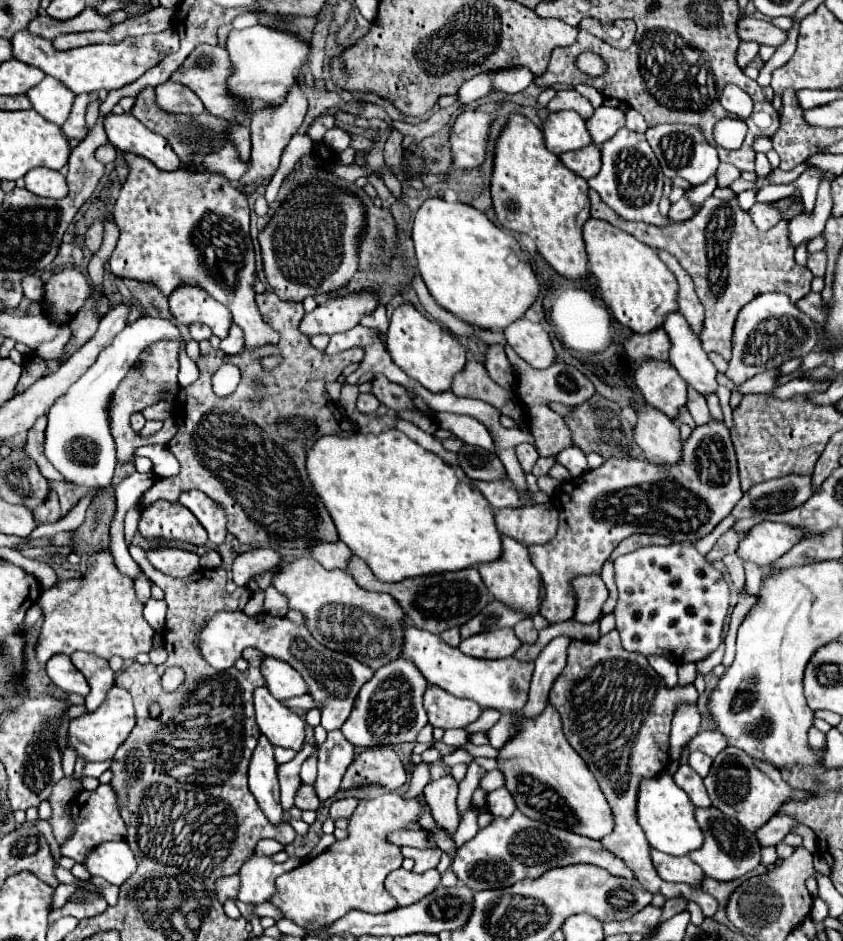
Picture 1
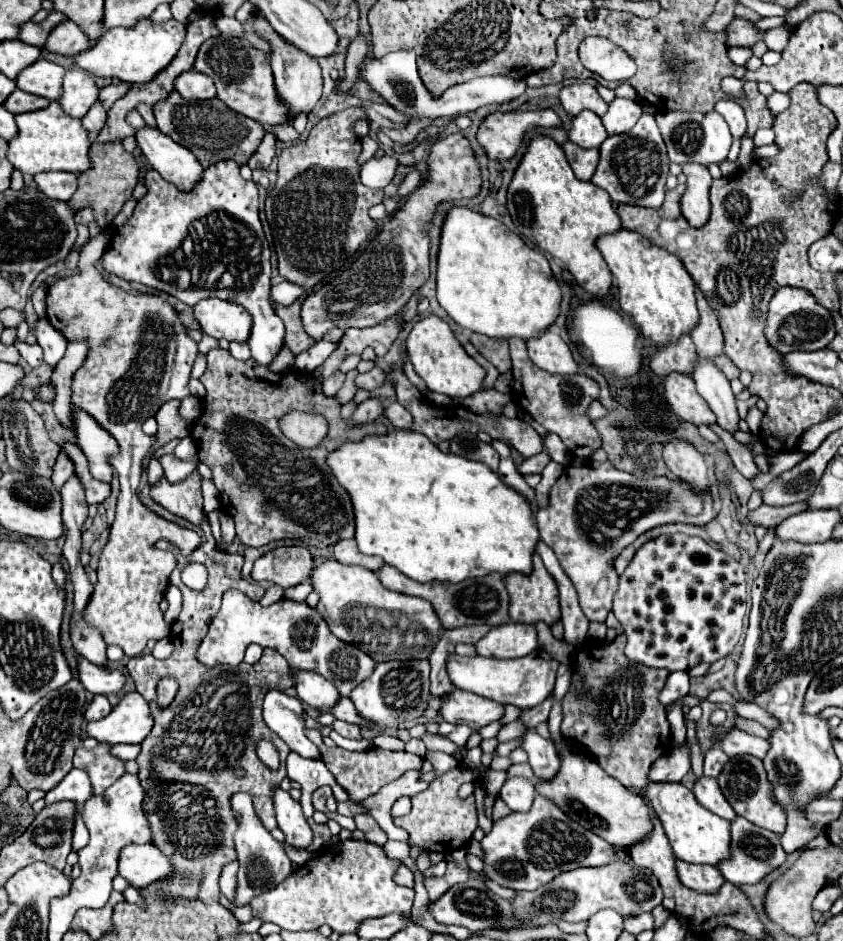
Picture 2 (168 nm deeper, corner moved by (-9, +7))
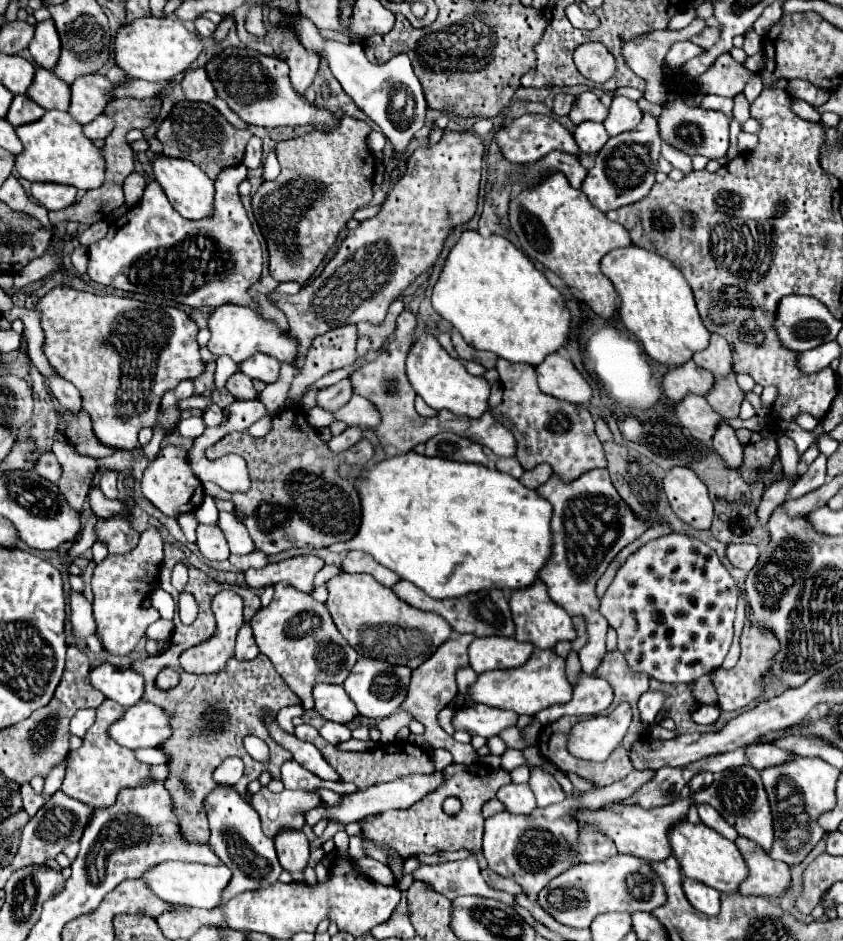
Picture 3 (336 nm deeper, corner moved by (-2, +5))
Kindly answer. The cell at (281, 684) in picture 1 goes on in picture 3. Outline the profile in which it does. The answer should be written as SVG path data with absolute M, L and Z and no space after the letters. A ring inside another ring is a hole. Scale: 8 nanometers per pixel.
M316 684L312 688L314 710L318 710L326 720L346 724L358 716L354 702L348 698L342 686L334 684Z

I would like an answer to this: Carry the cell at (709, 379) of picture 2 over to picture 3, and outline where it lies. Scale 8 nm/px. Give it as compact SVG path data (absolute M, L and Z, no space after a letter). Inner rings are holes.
M722 420L716 426L716 432L714 432L710 442L712 442L714 450L726 460L726 464L730 468L740 468L742 466L742 450L744 450L744 446L738 442L734 428L726 420Z

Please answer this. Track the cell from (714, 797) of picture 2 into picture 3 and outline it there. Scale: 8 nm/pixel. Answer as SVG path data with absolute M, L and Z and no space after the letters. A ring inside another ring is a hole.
M698 804L698 814L700 814L700 820L702 820L706 826L710 826L710 828L714 828L716 832L724 834L726 838L734 840L734 838L738 836L736 830L734 830L734 826L728 824L728 822L718 814L718 810L712 808L710 804Z

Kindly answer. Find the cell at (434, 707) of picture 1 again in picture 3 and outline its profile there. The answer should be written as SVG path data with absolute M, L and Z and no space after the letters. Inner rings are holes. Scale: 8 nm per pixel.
M470 704L456 708L452 716L452 724L456 730L464 730L472 736L496 736L500 730L514 726L518 714L510 710L500 710L500 708L490 708L486 704Z

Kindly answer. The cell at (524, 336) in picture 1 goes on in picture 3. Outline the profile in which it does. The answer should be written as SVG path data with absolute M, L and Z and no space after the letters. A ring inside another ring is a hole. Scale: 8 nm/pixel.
M552 352L540 362L536 368L538 386L546 394L552 394L556 398L564 398L572 404L588 404L592 390L588 382L582 378L582 374L574 368L574 364L564 358L560 352Z

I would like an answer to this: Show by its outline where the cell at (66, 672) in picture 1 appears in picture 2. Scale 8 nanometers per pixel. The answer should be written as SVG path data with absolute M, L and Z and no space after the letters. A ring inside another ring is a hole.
M83 658L79 662L79 680L89 692L105 694L105 696L121 692L121 688L125 686L125 676L121 670L97 666Z

